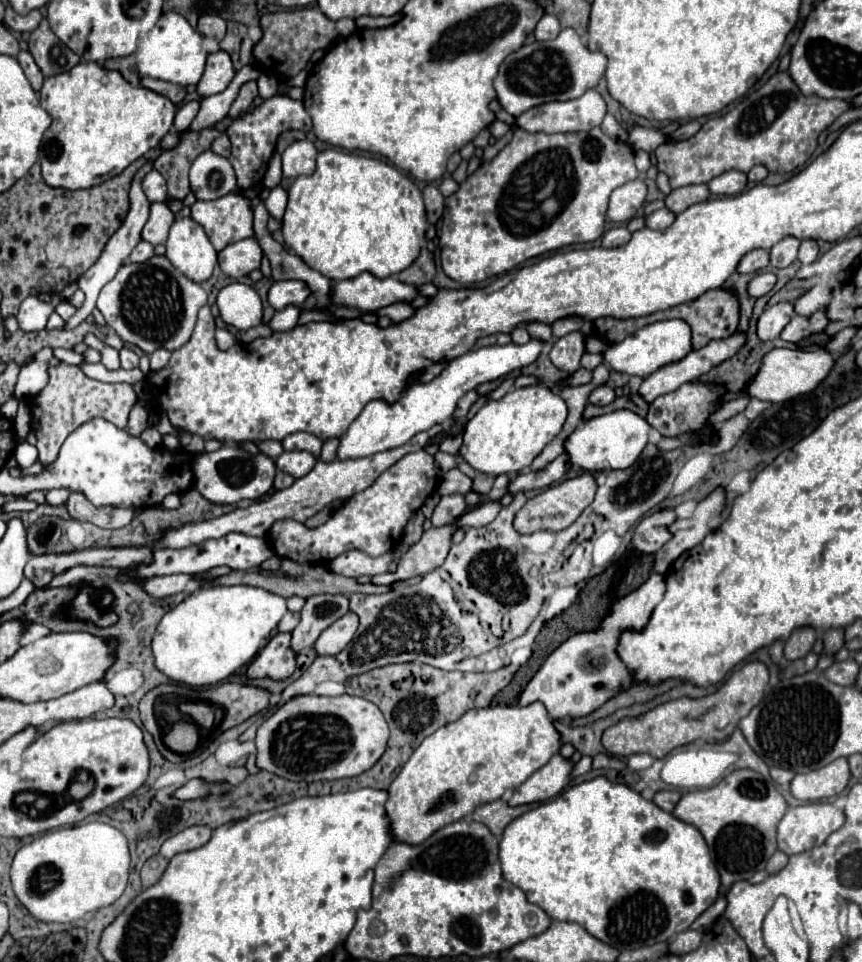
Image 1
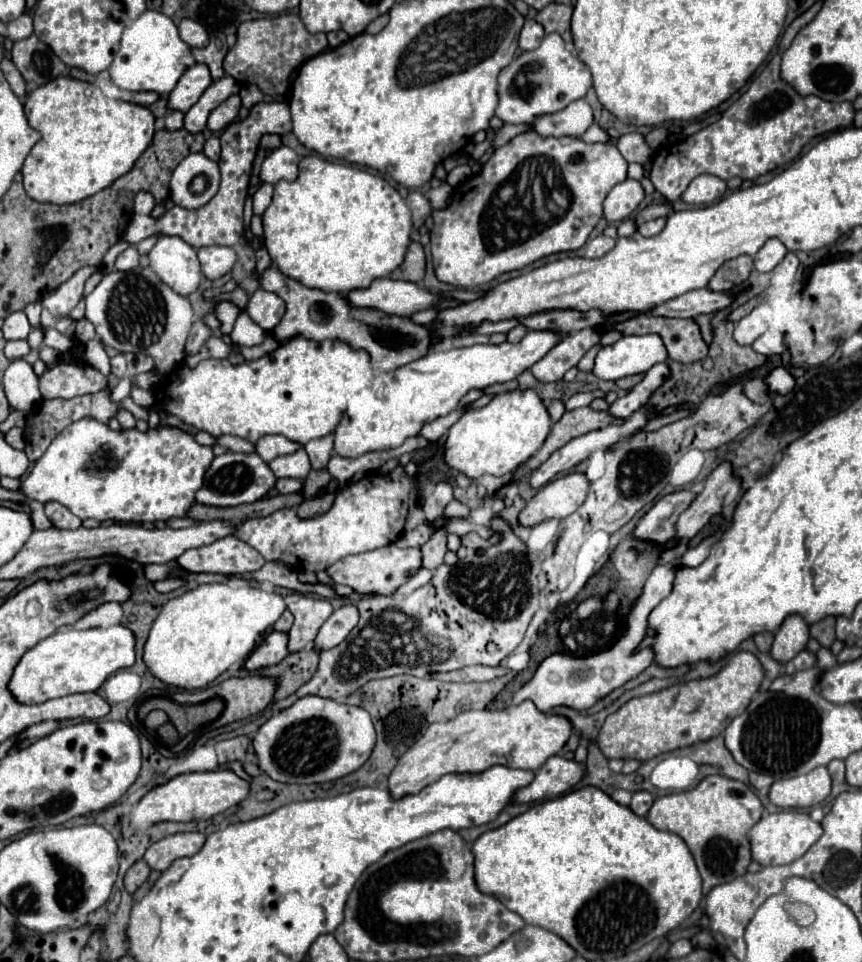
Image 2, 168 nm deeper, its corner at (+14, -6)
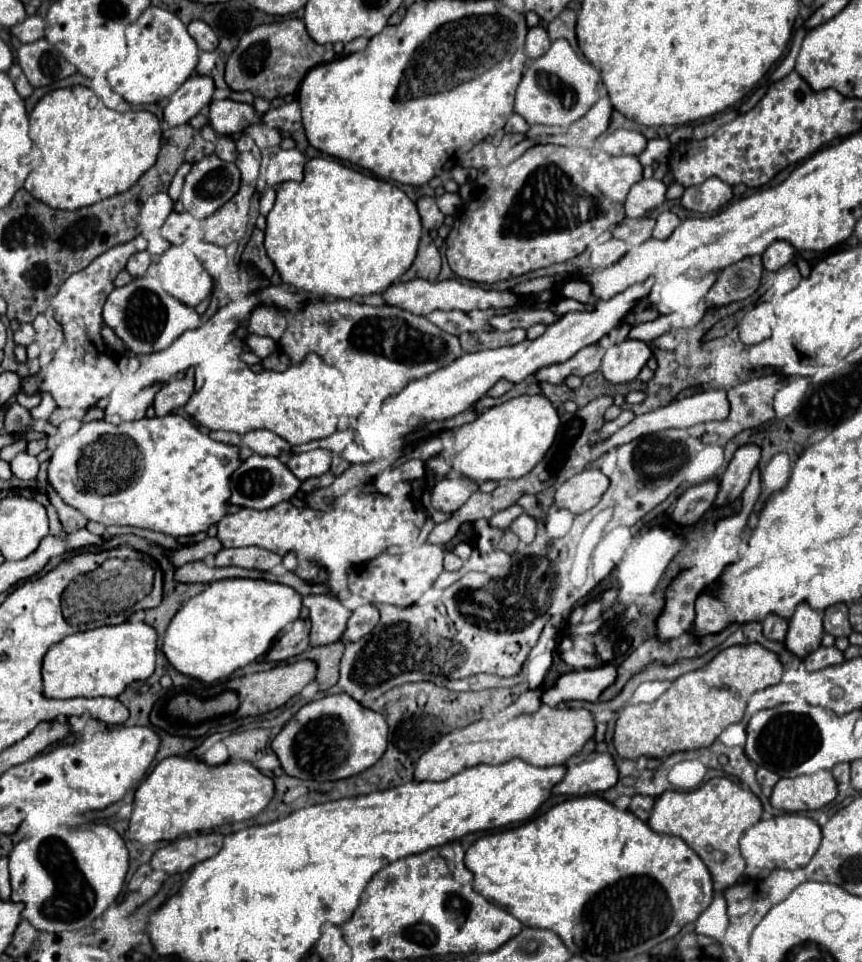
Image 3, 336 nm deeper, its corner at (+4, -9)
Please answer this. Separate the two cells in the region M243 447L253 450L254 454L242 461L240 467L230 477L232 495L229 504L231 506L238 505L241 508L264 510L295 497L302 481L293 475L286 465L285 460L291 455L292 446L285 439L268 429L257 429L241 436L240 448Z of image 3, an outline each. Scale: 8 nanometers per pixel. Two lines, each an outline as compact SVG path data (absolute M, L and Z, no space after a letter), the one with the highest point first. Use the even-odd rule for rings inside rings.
M268 429L244 433L240 440L240 448L243 447L253 450L254 454L277 457L284 461L292 453L292 446L277 433L268 431Z
M253 454L240 463L240 467L230 477L231 497L229 504L264 510L289 501L299 491L302 481L291 473L288 465L281 458Z

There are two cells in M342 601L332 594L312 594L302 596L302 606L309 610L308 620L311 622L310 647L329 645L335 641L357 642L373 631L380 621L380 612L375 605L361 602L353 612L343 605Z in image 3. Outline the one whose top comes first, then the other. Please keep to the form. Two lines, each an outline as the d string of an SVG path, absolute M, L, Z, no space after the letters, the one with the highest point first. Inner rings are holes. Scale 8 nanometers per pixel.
M332 594L302 596L302 606L309 610L308 620L311 622L310 647L342 640L352 615L343 604Z
M361 602L348 619L347 630L343 634L342 640L346 642L357 642L373 631L380 621L380 612L375 605L368 602Z

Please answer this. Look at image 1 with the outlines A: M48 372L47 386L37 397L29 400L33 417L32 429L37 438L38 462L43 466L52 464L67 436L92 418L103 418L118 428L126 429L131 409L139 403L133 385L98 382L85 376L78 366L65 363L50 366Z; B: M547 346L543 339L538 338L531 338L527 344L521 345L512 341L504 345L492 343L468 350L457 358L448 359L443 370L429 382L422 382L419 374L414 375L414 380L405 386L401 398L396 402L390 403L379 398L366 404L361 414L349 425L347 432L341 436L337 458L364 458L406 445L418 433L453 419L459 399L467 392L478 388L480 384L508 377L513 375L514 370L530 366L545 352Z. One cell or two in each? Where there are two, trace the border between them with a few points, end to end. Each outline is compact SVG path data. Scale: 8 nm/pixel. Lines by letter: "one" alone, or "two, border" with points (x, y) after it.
A: one
B: one

